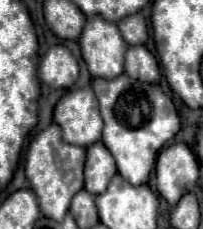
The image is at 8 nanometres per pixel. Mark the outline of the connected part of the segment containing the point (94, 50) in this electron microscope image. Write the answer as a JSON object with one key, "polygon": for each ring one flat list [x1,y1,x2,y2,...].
{"polygon":[[103,17,89,19,79,37,79,47,81,47,81,55,87,63,87,69,93,79,97,79,97,77,115,79,115,77,119,77,119,73,123,73,123,57,125,57,125,51,129,45,119,35,119,29,115,23,103,21]]}

